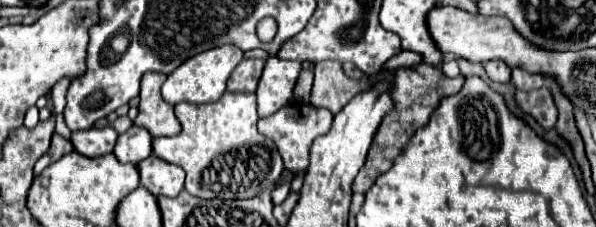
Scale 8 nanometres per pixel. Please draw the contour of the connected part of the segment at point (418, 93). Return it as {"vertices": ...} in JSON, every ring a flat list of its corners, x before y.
{"vertices":[[424,62,416,64,416,68,398,68,394,72,394,80,392,80,394,108,380,122,380,128,378,128,378,132,374,136,374,142,372,142,372,148,368,152,368,160,366,160,364,168,358,172,352,190,366,194,372,188,372,184,376,182,376,178,382,172,386,172,388,168,392,168,396,156,402,154,404,146,410,142,410,138,416,134,416,130,430,122,430,116,438,108,440,100,448,98,448,96,454,96,456,92,460,92,462,86,464,86,464,78,462,76,448,78,448,76,442,74,440,68,428,66]]}

